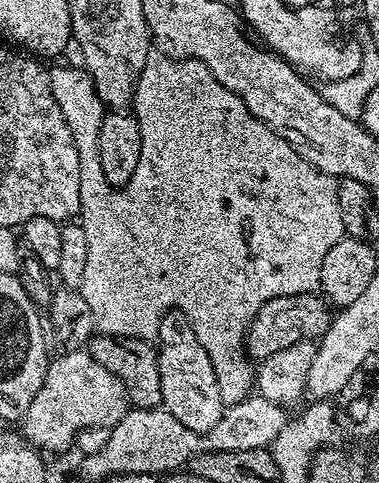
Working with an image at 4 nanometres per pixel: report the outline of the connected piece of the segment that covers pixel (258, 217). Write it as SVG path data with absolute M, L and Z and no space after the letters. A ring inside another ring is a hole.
M152 57L152 58L149 58L149 60L148 60L148 63L147 63L147 65L146 65L146 66L144 66L144 72L142 72L142 74L140 74L140 75L139 75L139 81L138 81L138 82L137 82L137 83L136 83L136 87L135 87L135 93L134 93L134 95L133 95L133 102L132 102L132 111L133 111L133 114L134 114L134 115L135 115L135 117L136 117L136 120L137 120L137 121L138 121L138 125L139 125L139 126L140 126L140 132L141 132L141 133L142 133L142 153L141 153L141 154L140 154L140 156L139 156L139 157L138 157L138 169L134 169L134 177L130 177L130 181L129 181L129 182L128 182L128 183L127 183L127 185L125 185L125 186L124 186L124 187L121 187L121 188L117 188L117 187L113 187L113 186L112 186L112 185L110 185L110 183L109 183L109 182L108 182L108 181L106 181L106 179L105 179L105 178L103 178L103 177L102 177L102 169L101 169L101 161L100 161L100 160L99 160L99 158L98 158L98 129L99 129L99 128L100 128L100 123L101 123L101 117L102 117L102 115L103 115L103 114L104 114L104 106L103 106L103 103L102 103L102 102L101 102L101 100L100 100L100 98L99 98L99 97L98 97L98 95L97 95L97 93L96 93L96 90L95 90L95 89L94 89L94 85L93 85L93 79L92 79L92 78L91 78L91 77L90 77L90 76L89 76L89 73L88 73L88 71L86 71L86 70L85 70L85 69L83 69L83 68L82 68L82 67L81 67L81 66L78 66L78 65L76 65L76 67L56 67L56 68L54 68L54 69L53 69L53 68L51 68L51 69L50 69L50 70L49 70L49 74L48 74L48 80L49 80L49 81L50 81L50 85L51 85L51 93L52 93L52 94L53 94L53 96L54 96L54 101L56 101L56 102L57 102L57 103L58 103L58 105L59 105L59 108L60 108L60 110L61 110L61 112L62 112L62 117L64 117L64 118L65 118L65 119L66 119L66 125L68 125L68 126L69 126L69 128L70 128L70 133L71 133L71 137L73 137L73 139L74 139L74 145L75 145L75 149L76 149L76 150L77 150L77 151L78 151L78 163L79 163L79 203L80 203L80 205L81 205L81 206L82 206L82 207L83 207L83 208L86 208L86 209L88 209L88 207L100 207L100 208L98 208L98 209L97 209L97 211L92 211L92 212L90 212L90 213L89 213L89 215L88 215L88 220L83 220L83 223L82 223L82 225L83 225L83 226L84 226L84 228L85 228L85 229L86 229L86 245L90 245L90 250L89 250L89 251L87 251L87 252L86 252L86 273L85 273L85 274L84 274L84 276L83 276L83 277L82 277L82 285L81 285L81 286L80 286L80 288L79 288L79 289L78 289L78 290L79 290L79 293L80 293L80 295L81 295L81 297L83 297L83 298L84 298L84 300L85 300L85 301L86 301L86 305L90 305L90 313L91 313L91 314L92 314L92 321L93 321L93 324L94 324L94 327L95 327L95 330L96 330L96 331L97 331L97 332L99 332L99 334L102 334L102 335L115 335L115 336L116 336L116 338L117 338L117 339L147 339L147 340L149 340L149 341L152 341L152 340L155 340L155 338L154 338L154 337L155 337L155 335L156 335L156 334L158 334L158 333L159 333L159 331L160 331L160 322L162 322L162 321L163 321L163 319L164 319L164 314L166 314L166 313L167 313L167 311L168 311L168 310L170 310L170 309L171 309L171 307L177 307L177 309L178 309L178 310L180 310L180 311L181 311L181 313L182 313L182 314L184 314L184 315L192 315L192 331L193 331L193 333L194 333L194 334L196 334L196 339L195 339L195 342L196 342L196 343L197 343L197 344L200 344L200 345L204 345L204 344L207 344L207 343L208 343L208 342L210 342L210 341L208 341L208 340L210 340L210 339L218 339L218 342L216 342L216 343L215 343L215 345L212 345L212 346L211 346L211 347L210 347L210 348L209 348L209 350L208 350L208 356L209 356L209 357L210 357L210 365L214 365L214 373L215 373L215 374L216 374L216 376L217 376L217 377L218 377L218 389L219 389L219 390L220 390L220 392L221 392L221 393L222 393L222 401L223 401L223 402L224 402L224 404L225 404L225 405L231 405L231 404L235 404L235 403L240 403L240 402L241 402L241 401L242 401L242 400L243 400L243 399L246 399L246 398L248 398L248 396L249 396L249 394L250 394L250 392L251 392L251 391L252 391L252 390L253 390L253 387L254 387L254 363L253 363L253 360L251 360L251 359L249 359L249 358L248 358L248 353L247 353L247 351L245 351L245 349L244 349L244 336L245 336L245 334L246 334L246 332L247 332L247 330L248 330L248 326L250 326L250 325L251 325L251 324L252 324L252 316L253 316L253 315L256 315L256 314L257 314L257 313L258 313L258 309L262 309L262 305L263 305L263 304L264 304L264 303L265 303L265 302L266 302L266 301L270 301L270 300L271 300L271 299L273 299L273 298L274 298L274 297L282 297L282 296L283 296L283 295L307 295L307 294L309 294L309 293L312 293L312 292L315 292L315 291L316 291L316 290L317 290L317 288L319 288L319 286L320 286L320 270L321 270L321 269L322 269L322 261L323 261L323 259L325 259L325 258L326 258L326 253L330 253L330 245L334 245L334 244L335 244L335 243L337 243L337 242L338 242L338 240L340 240L340 239L342 239L342 238L345 238L345 234L344 234L344 226L343 226L343 225L342 225L342 209L341 209L341 208L339 208L339 206L338 206L338 179L337 179L337 176L335 176L335 175L327 175L327 174L326 174L326 173L322 173L322 172L321 172L321 171L319 171L319 170L318 170L318 168L316 168L316 167L315 167L315 166L314 166L314 165L310 165L310 164L309 164L309 163L307 163L307 162L306 162L306 160L304 160L304 158L302 158L302 157L301 157L301 155L300 155L300 154L299 154L299 153L298 153L298 152L296 152L296 151L295 151L295 150L294 150L294 148L293 148L293 147L292 147L292 146L291 146L291 145L290 145L290 144L289 144L289 143L287 143L287 141L285 141L285 140L284 140L284 138L283 138L283 137L281 137L281 136L280 136L280 135L279 135L279 134L278 134L278 133L274 133L274 132L273 132L273 131L272 131L272 130L271 130L271 129L270 129L270 128L268 128L268 126L267 126L267 125L266 125L266 124L265 124L265 123L264 123L264 122L263 122L263 121L261 121L261 119L259 119L259 118L258 118L258 117L254 117L254 116L253 116L253 115L251 115L251 113L249 113L249 111L248 111L248 110L247 110L247 109L246 109L246 105L245 105L245 104L244 104L244 102L243 102L243 101L242 101L242 100L241 100L241 99L239 99L239 98L238 98L238 96L236 96L236 95L235 95L235 94L234 94L234 92L232 92L232 91L231 91L231 90L230 90L230 89L226 89L226 88L225 88L225 87L224 87L224 86L223 86L223 85L222 85L222 84L221 84L221 83L220 83L220 82L218 82L218 81L217 81L217 79L216 79L216 78L215 78L215 77L214 77L214 73L210 73L210 69L206 69L206 65L205 65L205 64L204 64L204 63L197 63L197 62L196 62L196 60L195 60L195 59L185 59L185 58L183 58L183 57L167 57L167 58L168 58L168 59L156 59L156 57ZM232 307L240 307L240 311L241 311L241 313L242 313L242 314L244 314L244 315L236 315L236 316L234 316L234 317L233 317L233 319L232 319Z

